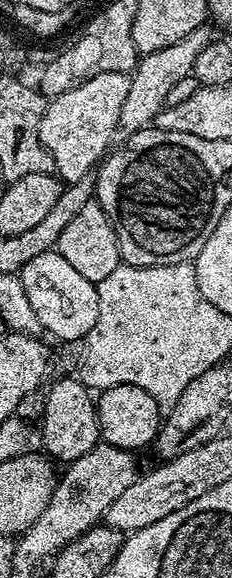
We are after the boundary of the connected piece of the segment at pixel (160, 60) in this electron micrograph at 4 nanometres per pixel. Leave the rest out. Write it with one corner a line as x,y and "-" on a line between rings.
208,25
196,27
190,33
186,33
182,41
174,41
174,45
166,45
166,49
158,49
154,53
143,56
137,62
136,70
131,72
128,81
126,101
122,105
120,114
118,131
121,136
133,135
134,132
155,124
158,113
166,104
166,93
170,93
172,86
177,81
182,81
182,77
192,73
192,66
198,53
202,53
206,45
213,43
214,35
211,30
213,31
213,28

